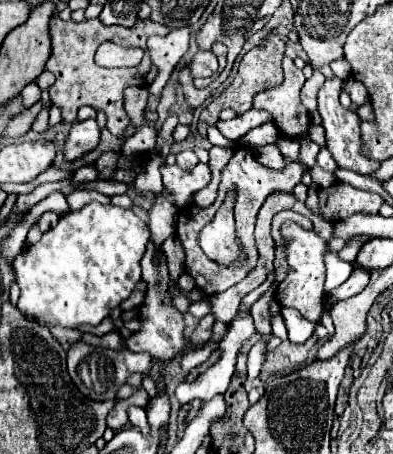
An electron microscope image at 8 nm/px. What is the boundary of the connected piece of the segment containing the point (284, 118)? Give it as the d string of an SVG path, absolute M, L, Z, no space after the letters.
M284 56L282 60L284 81L277 88L269 88L255 96L253 108L265 110L271 114L273 124L285 138L303 138L309 128L309 112L301 104L301 88L305 84L303 72L293 64L291 58Z

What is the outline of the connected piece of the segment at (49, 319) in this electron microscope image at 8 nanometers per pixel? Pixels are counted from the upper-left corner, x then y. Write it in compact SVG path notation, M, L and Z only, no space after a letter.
M91 202L77 212L63 214L57 226L47 230L37 244L31 244L13 262L21 290L17 308L49 326L97 326L109 316L111 308L129 298L141 280L139 262L149 238L149 226L131 210L119 206Z

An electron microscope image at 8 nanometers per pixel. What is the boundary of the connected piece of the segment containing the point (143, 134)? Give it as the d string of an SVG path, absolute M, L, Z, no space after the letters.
M147 122L131 138L127 138L127 142L123 144L123 156L137 156L143 152L153 152L155 140L157 140L157 134L155 134L153 126L149 126L149 122Z

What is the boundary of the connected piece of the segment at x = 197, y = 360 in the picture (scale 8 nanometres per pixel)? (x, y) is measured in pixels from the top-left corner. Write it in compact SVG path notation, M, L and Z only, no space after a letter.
M211 340L198 350L189 350L185 352L185 356L181 358L181 366L183 366L183 370L185 370L185 372L189 372L191 368L199 366L201 362L205 362L211 355L211 352L217 348L217 344L219 344L219 340Z

